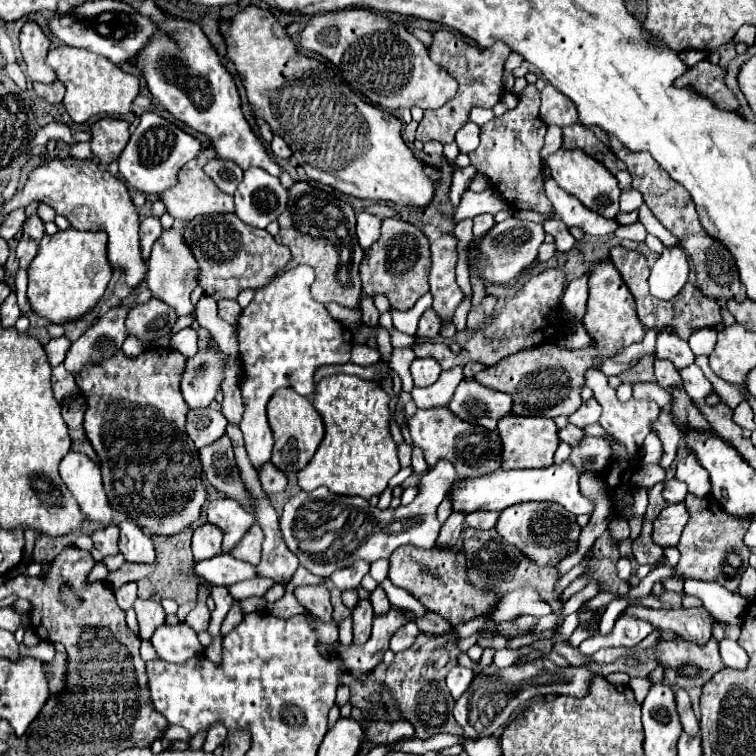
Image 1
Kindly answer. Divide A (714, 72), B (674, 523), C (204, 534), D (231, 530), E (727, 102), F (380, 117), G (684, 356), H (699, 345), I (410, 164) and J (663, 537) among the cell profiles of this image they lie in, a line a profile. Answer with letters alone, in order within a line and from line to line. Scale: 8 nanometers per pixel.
A E
B J
C
D
F I
G
H

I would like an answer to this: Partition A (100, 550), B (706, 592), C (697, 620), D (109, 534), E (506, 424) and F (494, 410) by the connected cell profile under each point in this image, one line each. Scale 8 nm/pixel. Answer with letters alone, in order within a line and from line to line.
A D
B
C
E
F

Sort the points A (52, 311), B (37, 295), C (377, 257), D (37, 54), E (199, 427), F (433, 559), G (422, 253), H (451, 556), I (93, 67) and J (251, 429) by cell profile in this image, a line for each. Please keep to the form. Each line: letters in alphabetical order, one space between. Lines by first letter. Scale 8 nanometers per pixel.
A B
C G
D
E
F H
I
J

